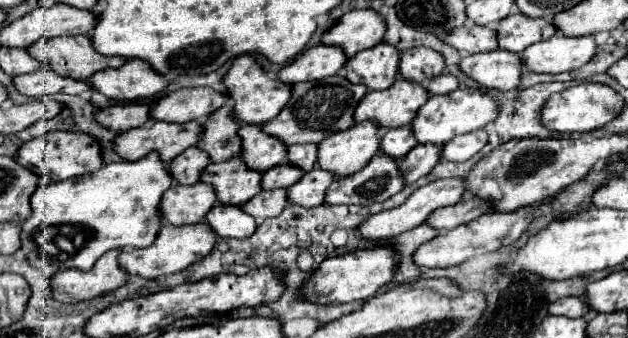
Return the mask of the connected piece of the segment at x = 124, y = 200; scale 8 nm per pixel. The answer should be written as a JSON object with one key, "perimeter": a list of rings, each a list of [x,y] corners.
{"perimeter":[[[151,152],[137,162],[105,164],[101,170],[85,178],[69,178],[45,184],[31,198],[33,216],[21,224],[21,248],[31,264],[41,268],[47,262],[49,266],[63,270],[91,270],[91,266],[111,248],[147,248],[155,242],[163,226],[161,198],[171,188],[171,184],[173,176],[169,172],[169,164],[163,162],[157,152]]]}

